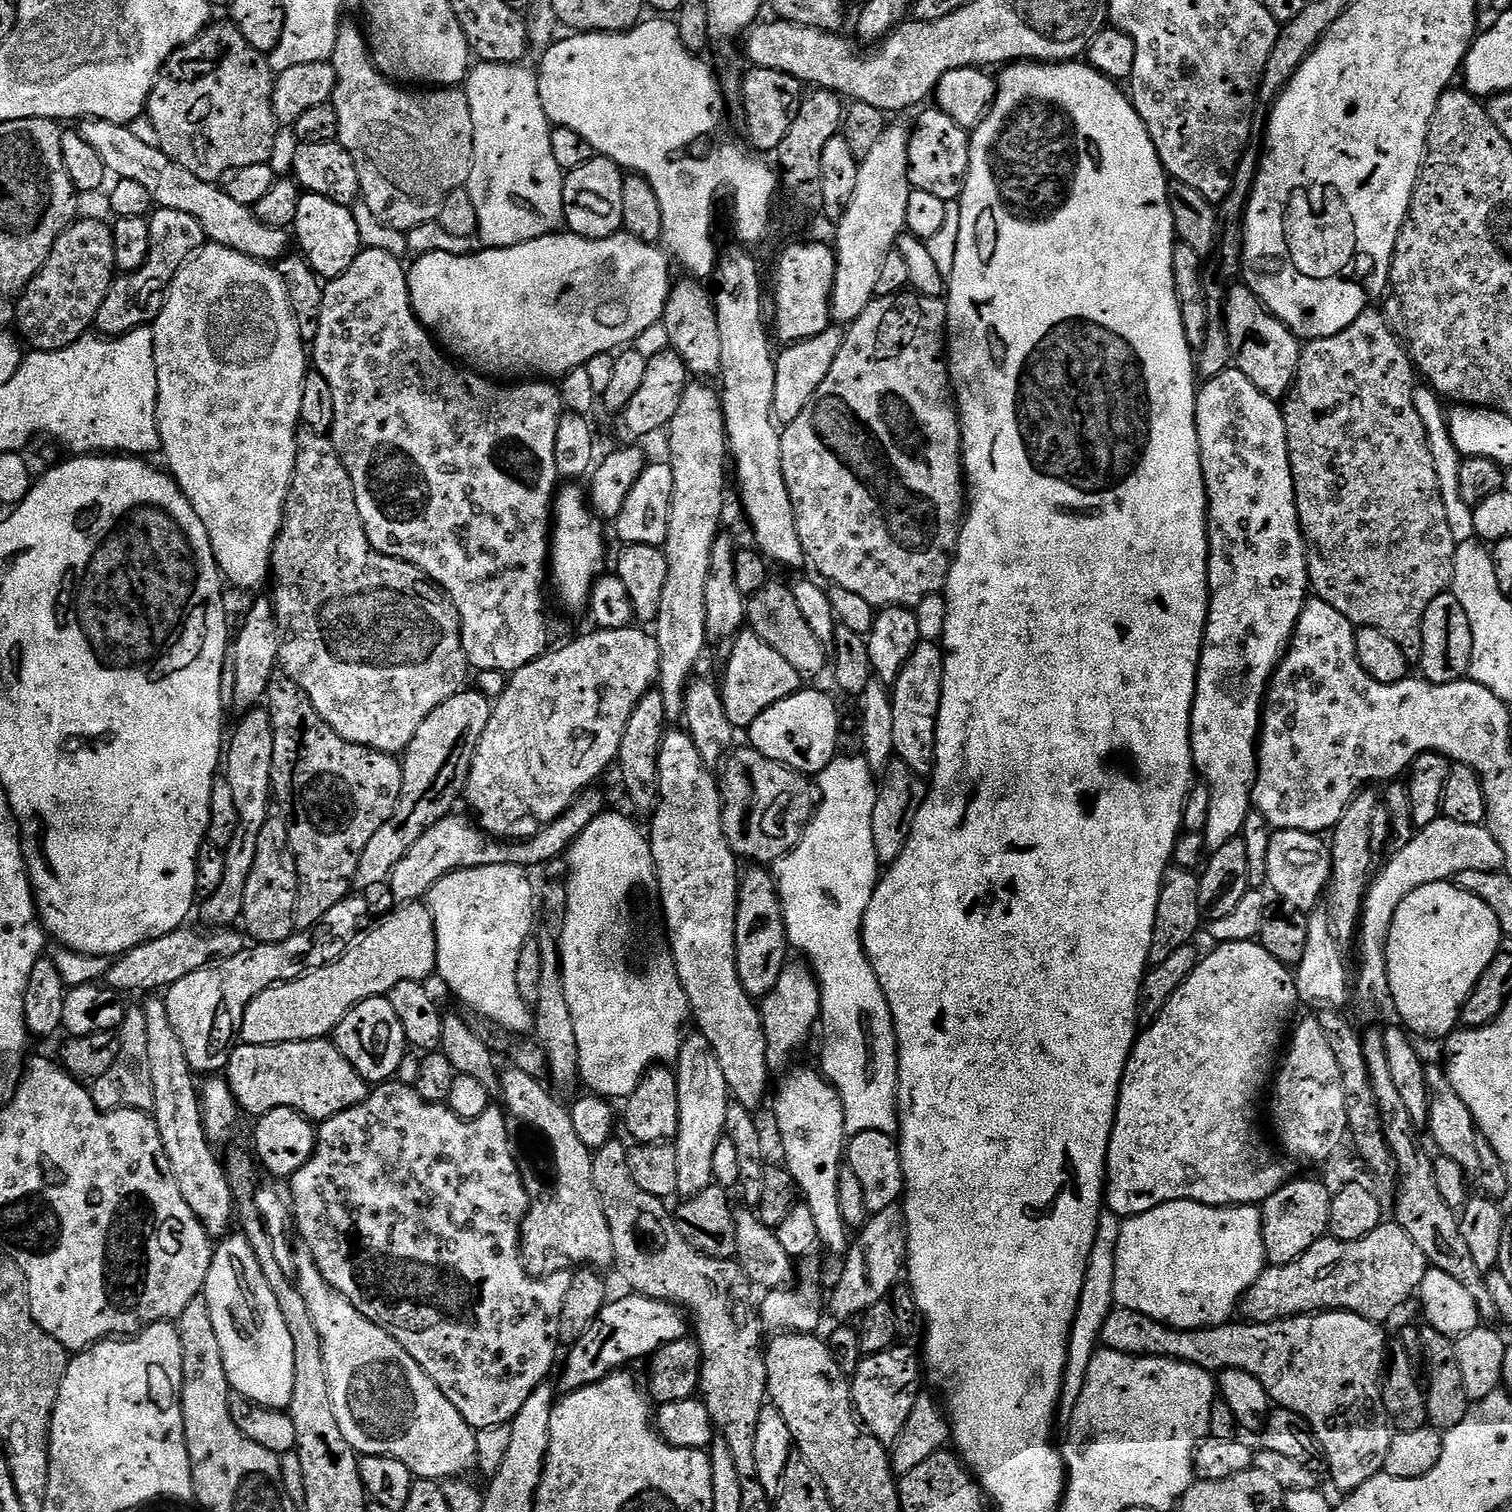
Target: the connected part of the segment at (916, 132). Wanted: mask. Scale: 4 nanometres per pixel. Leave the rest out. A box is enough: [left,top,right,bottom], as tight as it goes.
[908,106,970,202]

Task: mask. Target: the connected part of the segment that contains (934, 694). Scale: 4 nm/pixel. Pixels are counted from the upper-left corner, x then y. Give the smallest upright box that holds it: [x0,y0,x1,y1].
[891,642,944,778]

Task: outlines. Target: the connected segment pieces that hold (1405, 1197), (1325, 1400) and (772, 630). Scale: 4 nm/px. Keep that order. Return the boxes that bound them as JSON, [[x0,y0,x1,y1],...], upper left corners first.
[[1363,1027,1497,1322],[1100,1307,1394,1494],[746,582,830,678]]

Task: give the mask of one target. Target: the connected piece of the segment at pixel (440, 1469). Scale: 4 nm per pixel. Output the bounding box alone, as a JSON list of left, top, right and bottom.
[292,1238,478,1482]

